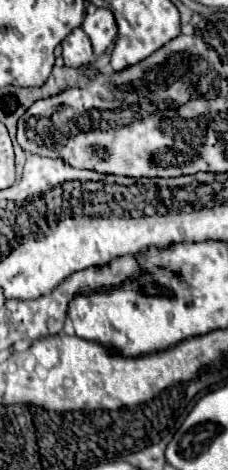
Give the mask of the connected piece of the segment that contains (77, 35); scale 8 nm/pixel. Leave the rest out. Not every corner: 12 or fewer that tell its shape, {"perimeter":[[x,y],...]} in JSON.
{"perimeter":[[75,28],[63,40],[65,66],[95,62],[89,36]]}

